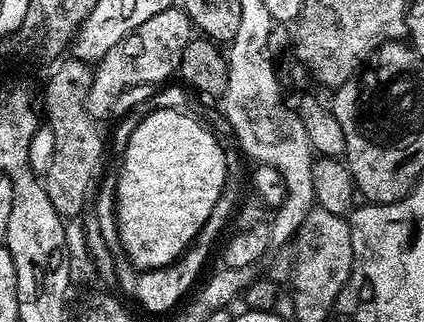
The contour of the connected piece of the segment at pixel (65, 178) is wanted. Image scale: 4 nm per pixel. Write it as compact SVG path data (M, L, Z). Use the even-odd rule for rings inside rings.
M68 59L65 60L63 63L65 65L57 64L55 68L56 70L52 73L52 78L48 81L48 86L44 89L44 109L42 105L42 113L46 116L46 124L50 126L50 128L54 131L54 159L50 162L50 167L48 170L44 172L42 175L42 180L44 183L44 190L46 191L46 195L50 195L50 203L54 205L54 211L57 212L57 215L62 217L63 219L76 219L81 216L80 211L84 207L84 203L86 204L89 202L89 199L93 196L94 190L97 188L98 182L101 180L102 177L102 168L100 169L100 160L103 159L104 153L106 155L106 137L100 134L100 129L98 126L97 118L92 117L90 115L90 111L88 110L88 92L90 91L90 87L92 86L92 74L94 72L93 66L86 61L78 61L75 59Z

